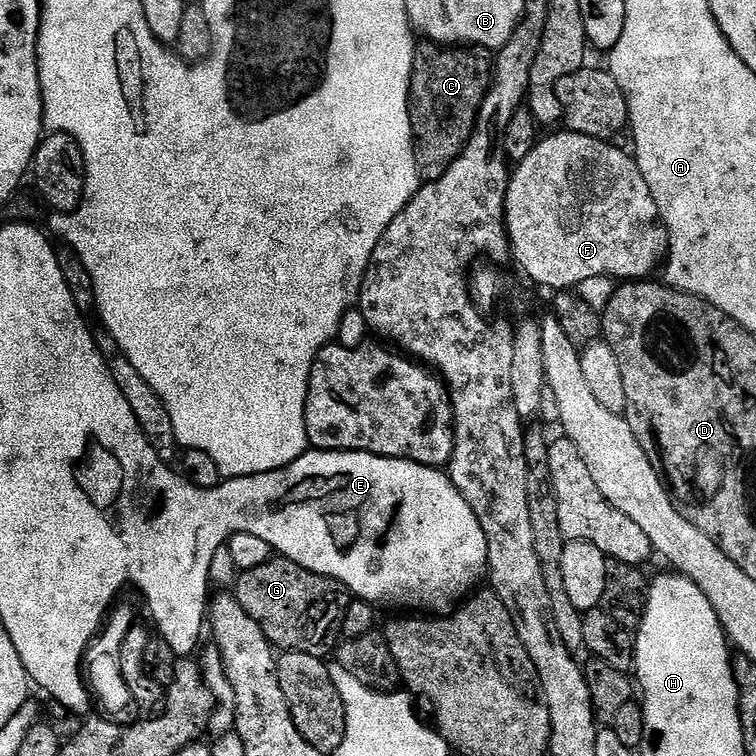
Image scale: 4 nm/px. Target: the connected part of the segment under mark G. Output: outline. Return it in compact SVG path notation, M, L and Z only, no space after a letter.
M273 558L262 566L254 566L254 570L240 572L234 595L242 610L262 628L273 649L321 658L333 655L341 635L344 612L350 603L350 593L343 584L283 558Z

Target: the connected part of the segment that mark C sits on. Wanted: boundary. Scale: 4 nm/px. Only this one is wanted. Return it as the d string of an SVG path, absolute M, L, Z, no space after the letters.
M424 42L415 49L412 58L412 77L408 87L408 113L412 127L412 142L416 145L416 169L420 172L421 181L435 182L443 178L446 170L464 153L468 140L476 125L482 102L492 85L494 67L487 55L476 50L457 50L452 46L441 46Z

